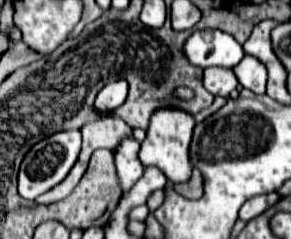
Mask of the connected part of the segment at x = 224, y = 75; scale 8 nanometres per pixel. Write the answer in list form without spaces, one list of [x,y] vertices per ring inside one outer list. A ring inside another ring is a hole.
[[[206,68],[204,70],[204,88],[214,96],[230,96],[238,88],[238,80],[230,68]]]

